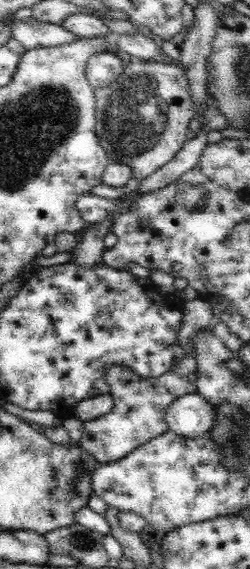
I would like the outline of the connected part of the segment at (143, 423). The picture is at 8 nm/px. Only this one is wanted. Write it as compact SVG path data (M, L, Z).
M180 353L171 365L171 369L159 378L142 378L124 366L110 366L106 370L105 379L110 388L113 407L99 419L83 423L84 430L79 441L83 450L94 456L99 464L119 461L136 447L168 431L165 421L167 408L178 397L196 392L194 355Z

